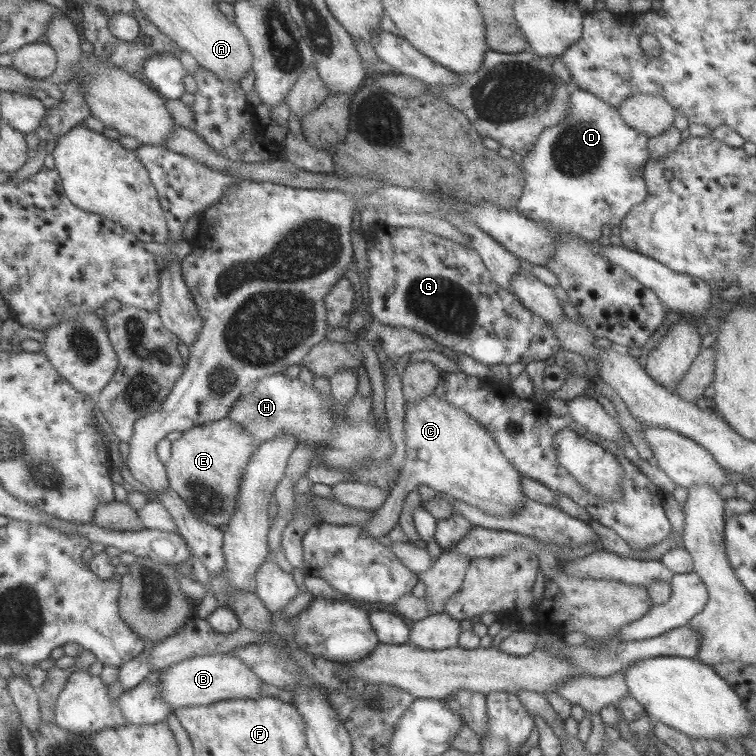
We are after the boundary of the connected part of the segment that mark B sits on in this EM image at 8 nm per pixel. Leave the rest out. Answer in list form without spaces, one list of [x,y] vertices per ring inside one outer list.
[[[217,653],[205,656],[196,656],[172,664],[161,675],[163,682],[162,700],[170,705],[172,713],[184,707],[199,707],[216,704],[223,700],[261,698],[265,693],[263,678],[259,678],[249,664],[231,653]]]

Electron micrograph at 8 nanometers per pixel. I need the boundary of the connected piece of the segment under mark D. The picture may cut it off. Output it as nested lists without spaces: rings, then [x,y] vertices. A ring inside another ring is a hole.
[[[568,84],[569,109],[557,125],[543,129],[533,148],[522,156],[525,169],[521,196],[515,208],[528,220],[535,221],[547,229],[577,234],[586,241],[596,241],[601,237],[602,226],[619,226],[627,211],[639,204],[645,196],[645,179],[642,170],[649,160],[647,135],[627,126],[615,107],[601,101],[591,93]]]

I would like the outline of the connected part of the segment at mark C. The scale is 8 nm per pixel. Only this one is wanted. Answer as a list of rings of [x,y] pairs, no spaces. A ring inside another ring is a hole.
[[[433,393],[417,403],[404,403],[405,460],[397,481],[389,490],[384,504],[373,511],[363,528],[365,536],[386,536],[399,518],[399,512],[410,490],[424,484],[437,495],[459,500],[491,516],[511,515],[527,500],[521,490],[521,474],[509,464],[488,432],[463,409],[455,407]]]

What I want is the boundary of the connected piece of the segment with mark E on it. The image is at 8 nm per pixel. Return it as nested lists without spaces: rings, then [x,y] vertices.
[[[230,416],[195,426],[171,442],[171,457],[166,463],[170,488],[184,498],[199,519],[216,527],[230,526],[247,465],[262,444]]]

